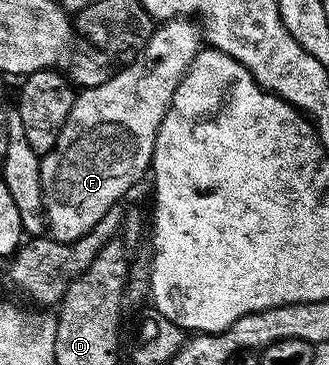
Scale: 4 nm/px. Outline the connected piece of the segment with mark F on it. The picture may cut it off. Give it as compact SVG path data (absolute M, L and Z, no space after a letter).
M177 19L157 24L152 37L136 58L113 72L112 78L101 86L80 89L74 107L58 135L58 143L40 159L40 179L44 200L46 229L57 241L71 242L86 235L106 211L123 202L128 189L149 172L152 152L160 124L168 114L174 91L182 83L184 72L202 48L202 30L195 20Z

